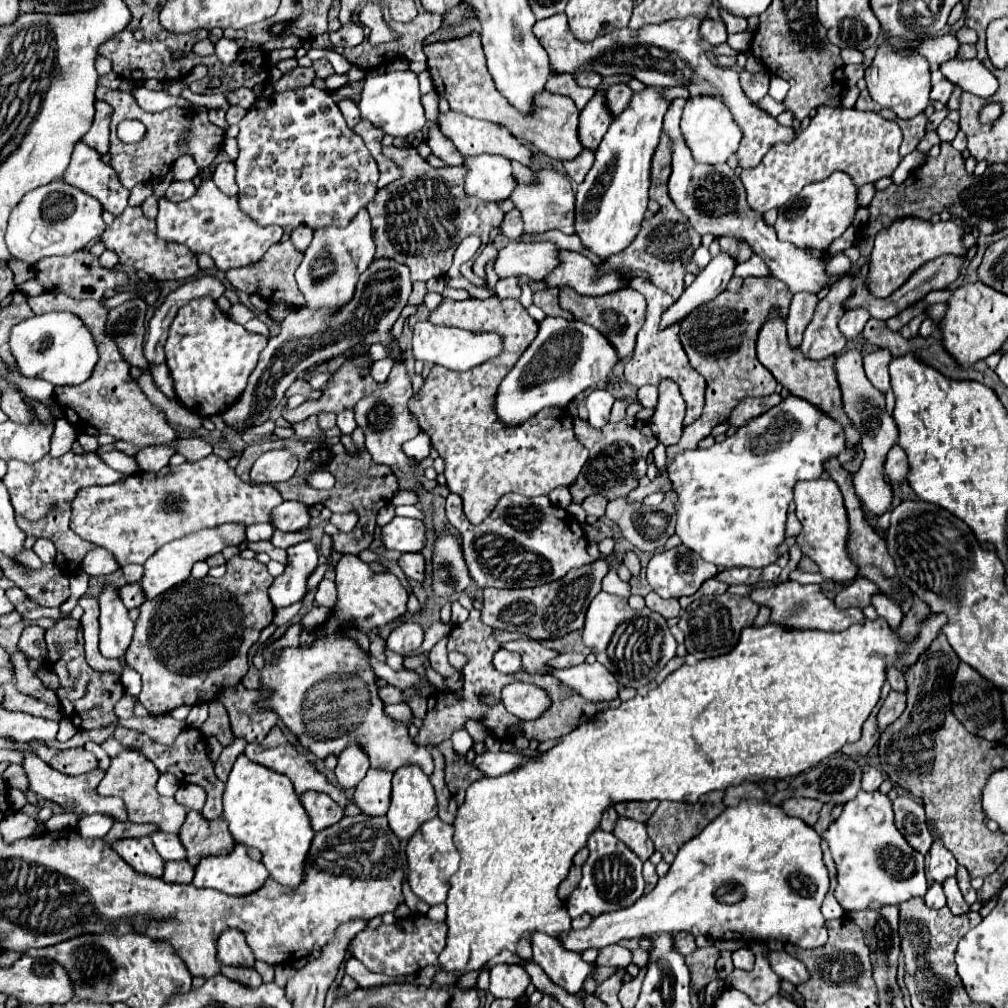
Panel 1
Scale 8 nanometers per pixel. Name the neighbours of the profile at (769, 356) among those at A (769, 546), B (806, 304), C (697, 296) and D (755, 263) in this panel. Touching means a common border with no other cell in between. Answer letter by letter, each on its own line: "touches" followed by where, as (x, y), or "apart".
A: touches (825, 412)
B: touches (787, 335)
C: apart
D: apart

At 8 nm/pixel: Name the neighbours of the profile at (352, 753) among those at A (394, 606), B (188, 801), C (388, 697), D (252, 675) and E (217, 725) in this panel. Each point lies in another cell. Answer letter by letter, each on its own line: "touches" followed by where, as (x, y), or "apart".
A: touches (360, 747)
B: apart
C: apart
D: apart
E: apart

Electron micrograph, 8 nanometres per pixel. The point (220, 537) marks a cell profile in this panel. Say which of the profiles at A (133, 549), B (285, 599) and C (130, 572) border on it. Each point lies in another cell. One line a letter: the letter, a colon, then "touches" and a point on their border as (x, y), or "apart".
A: touches (193, 533)
B: apart
C: touches (142, 574)

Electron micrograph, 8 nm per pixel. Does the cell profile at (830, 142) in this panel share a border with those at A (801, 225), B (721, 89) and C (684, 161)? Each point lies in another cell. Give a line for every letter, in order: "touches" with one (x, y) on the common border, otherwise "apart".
A: touches (819, 181)
B: touches (768, 151)
C: touches (746, 198)

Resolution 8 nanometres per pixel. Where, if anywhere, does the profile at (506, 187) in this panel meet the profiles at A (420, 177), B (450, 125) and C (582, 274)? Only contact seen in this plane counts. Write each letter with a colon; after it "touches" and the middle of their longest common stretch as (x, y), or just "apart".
A: touches (471, 195)
B: touches (489, 153)
C: apart

